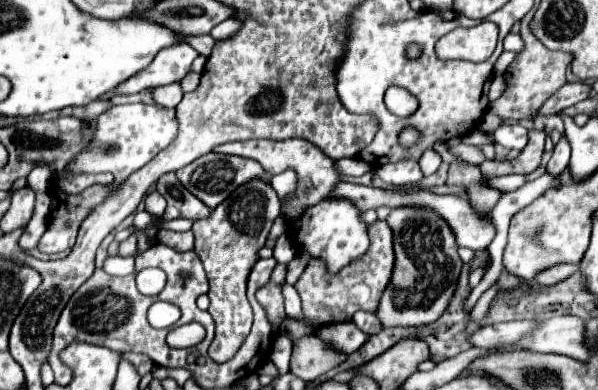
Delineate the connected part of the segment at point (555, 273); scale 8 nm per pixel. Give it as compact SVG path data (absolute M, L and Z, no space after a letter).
M554 265L554 267L546 269L546 271L542 271L542 273L536 277L536 281L538 281L538 285L552 287L552 285L556 285L556 283L562 283L564 279L568 279L568 277L574 275L576 271L578 271L576 265Z

